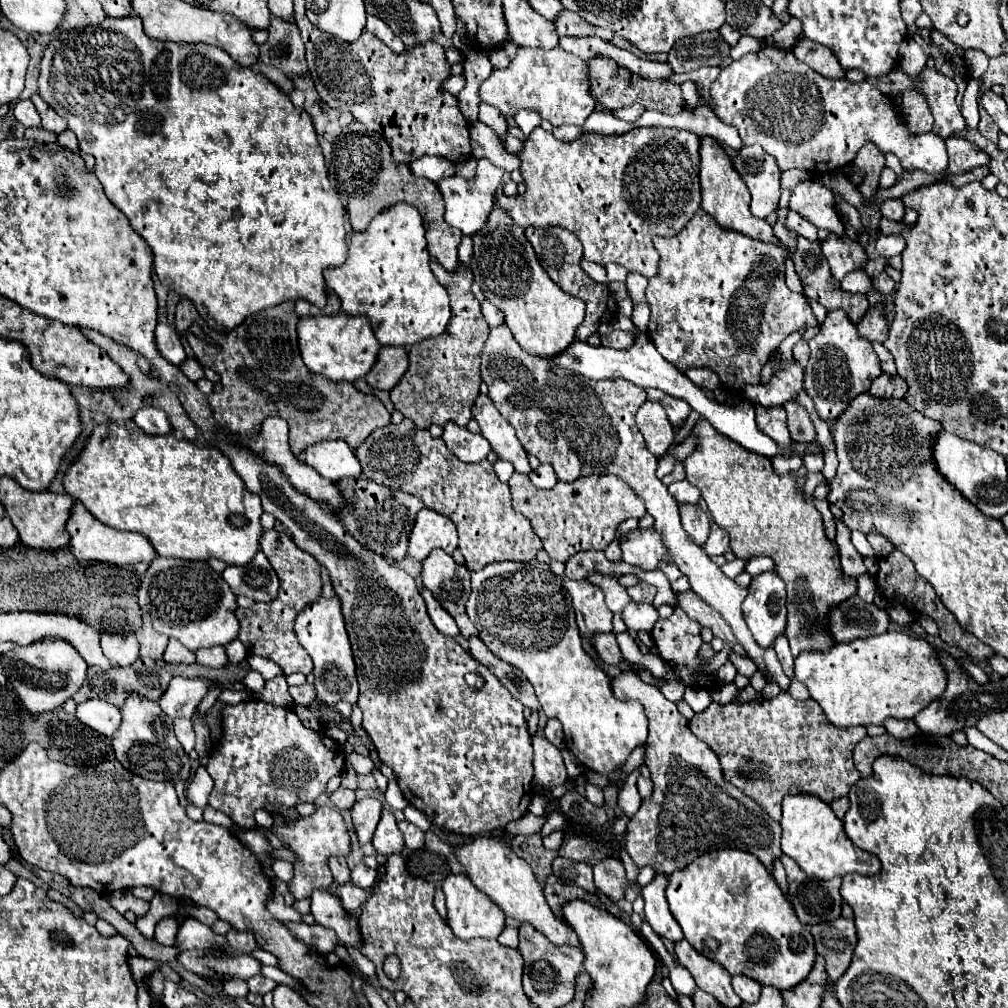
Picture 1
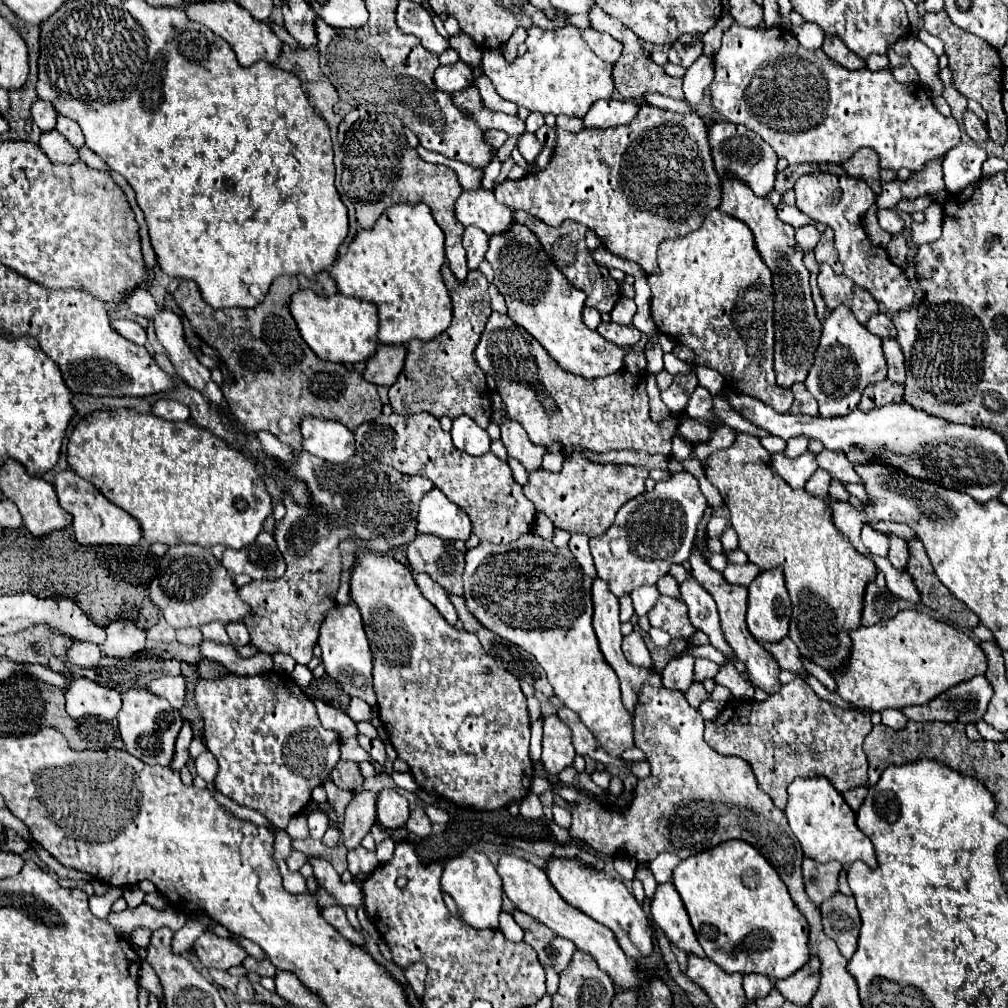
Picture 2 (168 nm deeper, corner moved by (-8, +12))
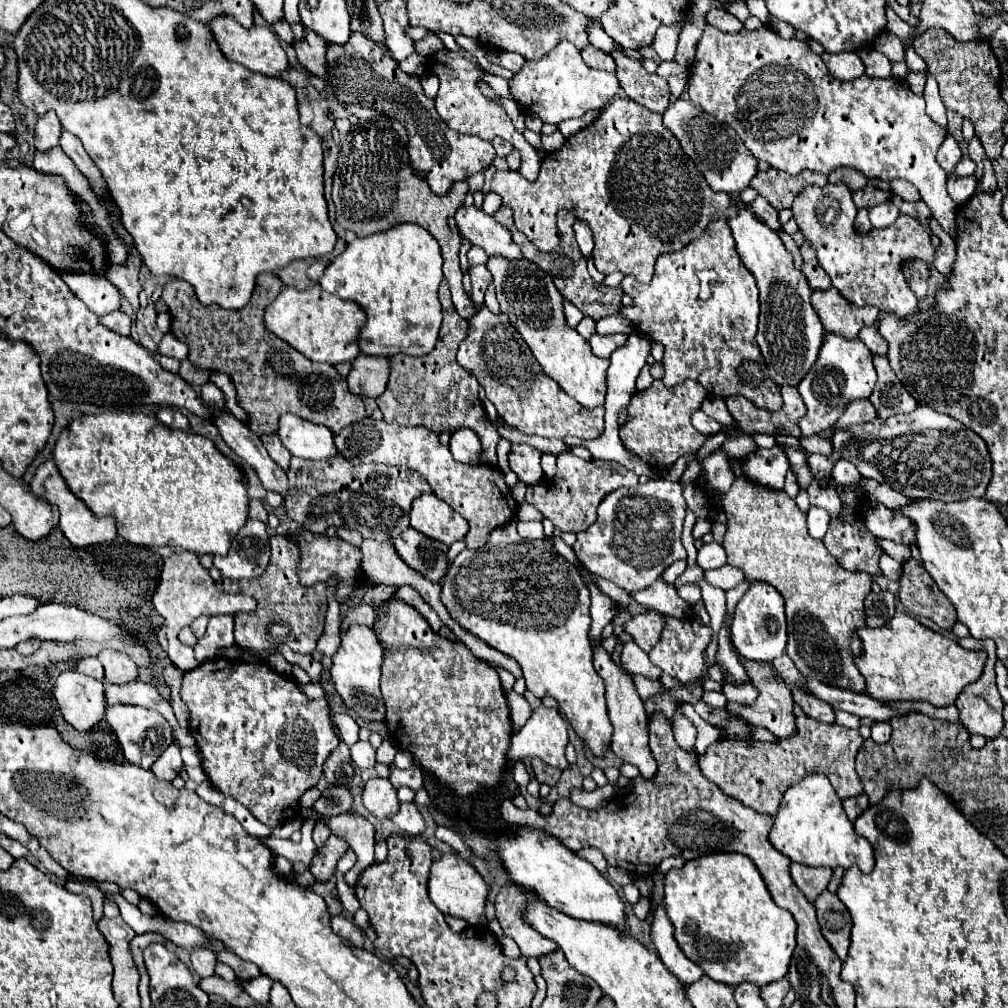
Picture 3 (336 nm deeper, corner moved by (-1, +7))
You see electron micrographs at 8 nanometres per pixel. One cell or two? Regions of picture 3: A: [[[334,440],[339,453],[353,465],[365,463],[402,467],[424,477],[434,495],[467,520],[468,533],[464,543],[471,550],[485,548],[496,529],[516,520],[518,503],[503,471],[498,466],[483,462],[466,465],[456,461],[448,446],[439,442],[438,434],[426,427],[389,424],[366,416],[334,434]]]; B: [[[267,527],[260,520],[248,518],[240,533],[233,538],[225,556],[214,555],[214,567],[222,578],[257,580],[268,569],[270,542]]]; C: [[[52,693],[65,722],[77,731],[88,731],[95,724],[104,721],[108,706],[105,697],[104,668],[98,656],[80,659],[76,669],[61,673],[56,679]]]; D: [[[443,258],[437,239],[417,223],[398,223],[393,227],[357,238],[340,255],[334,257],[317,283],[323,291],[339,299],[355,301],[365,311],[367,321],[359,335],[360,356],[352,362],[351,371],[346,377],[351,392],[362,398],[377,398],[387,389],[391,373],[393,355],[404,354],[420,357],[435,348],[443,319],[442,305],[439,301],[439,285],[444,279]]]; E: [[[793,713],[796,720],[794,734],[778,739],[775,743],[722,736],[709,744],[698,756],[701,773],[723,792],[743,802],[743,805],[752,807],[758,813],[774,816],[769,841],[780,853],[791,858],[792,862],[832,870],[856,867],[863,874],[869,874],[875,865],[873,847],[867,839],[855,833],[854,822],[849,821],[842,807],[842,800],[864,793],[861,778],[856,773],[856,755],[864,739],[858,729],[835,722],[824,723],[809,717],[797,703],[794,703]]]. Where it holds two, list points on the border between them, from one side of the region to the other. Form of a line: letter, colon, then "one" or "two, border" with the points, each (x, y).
A: one
B: one
C: two, border (75, 670), (89, 676), (103, 680)
D: two, border (362, 351), (364, 354), (381, 354), (389, 358)
E: two, border (841, 800), (821, 772), (809, 773), (782, 794), (774, 816)

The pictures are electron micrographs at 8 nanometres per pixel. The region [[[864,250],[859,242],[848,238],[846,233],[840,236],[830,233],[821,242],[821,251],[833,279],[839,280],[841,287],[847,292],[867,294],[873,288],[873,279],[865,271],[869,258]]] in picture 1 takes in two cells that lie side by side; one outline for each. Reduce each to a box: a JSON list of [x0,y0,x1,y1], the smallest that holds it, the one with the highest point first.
[[821,233,869,280],[840,271,873,294]]

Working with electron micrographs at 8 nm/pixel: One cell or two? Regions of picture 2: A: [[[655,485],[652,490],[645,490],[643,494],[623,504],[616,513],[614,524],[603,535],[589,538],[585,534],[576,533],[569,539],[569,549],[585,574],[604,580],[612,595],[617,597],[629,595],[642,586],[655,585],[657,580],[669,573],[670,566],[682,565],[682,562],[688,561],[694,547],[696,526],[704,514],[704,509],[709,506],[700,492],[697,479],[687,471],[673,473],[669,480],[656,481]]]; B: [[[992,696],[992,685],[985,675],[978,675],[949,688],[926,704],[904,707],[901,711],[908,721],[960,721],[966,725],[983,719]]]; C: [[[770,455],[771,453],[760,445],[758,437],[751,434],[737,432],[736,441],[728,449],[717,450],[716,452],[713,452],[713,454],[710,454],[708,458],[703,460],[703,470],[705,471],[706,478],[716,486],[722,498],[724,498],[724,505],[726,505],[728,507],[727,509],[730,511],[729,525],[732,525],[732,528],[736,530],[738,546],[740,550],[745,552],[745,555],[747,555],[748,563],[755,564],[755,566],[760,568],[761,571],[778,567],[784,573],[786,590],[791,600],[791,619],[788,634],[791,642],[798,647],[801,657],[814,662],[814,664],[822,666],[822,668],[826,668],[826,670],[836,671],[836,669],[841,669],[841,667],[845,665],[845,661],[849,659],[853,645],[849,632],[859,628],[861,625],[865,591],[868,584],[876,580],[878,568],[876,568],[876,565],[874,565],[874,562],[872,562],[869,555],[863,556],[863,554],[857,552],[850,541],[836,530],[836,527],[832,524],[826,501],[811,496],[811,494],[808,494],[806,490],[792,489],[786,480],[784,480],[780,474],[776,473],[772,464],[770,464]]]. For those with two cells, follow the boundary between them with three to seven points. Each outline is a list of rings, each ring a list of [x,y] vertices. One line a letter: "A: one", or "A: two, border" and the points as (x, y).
A: two, border (589, 538), (588, 549), (596, 576)
B: one
C: one

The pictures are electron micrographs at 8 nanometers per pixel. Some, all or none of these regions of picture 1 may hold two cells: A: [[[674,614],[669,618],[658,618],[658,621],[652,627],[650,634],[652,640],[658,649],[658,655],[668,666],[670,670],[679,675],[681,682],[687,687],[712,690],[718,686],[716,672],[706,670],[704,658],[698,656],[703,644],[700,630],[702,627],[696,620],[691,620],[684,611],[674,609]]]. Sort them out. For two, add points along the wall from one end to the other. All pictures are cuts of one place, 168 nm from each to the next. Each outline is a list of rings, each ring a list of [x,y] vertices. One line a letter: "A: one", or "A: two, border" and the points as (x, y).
A: one

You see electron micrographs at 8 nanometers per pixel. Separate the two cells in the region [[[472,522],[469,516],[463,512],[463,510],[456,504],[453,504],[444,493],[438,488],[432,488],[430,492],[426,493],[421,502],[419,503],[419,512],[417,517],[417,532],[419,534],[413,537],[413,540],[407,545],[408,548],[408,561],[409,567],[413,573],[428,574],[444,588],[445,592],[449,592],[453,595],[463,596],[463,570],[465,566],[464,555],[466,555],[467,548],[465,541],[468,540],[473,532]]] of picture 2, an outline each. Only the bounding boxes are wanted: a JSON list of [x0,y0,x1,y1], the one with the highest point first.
[[417,488,473,542],[407,534,465,596]]

